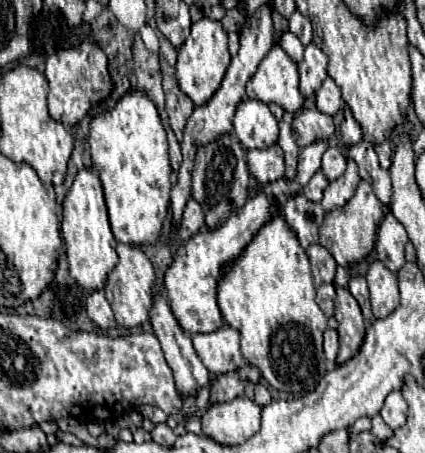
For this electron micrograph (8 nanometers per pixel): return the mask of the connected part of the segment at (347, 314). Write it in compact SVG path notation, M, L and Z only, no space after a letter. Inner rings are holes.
M336 286L336 314L338 320L338 334L340 334L340 352L336 364L344 364L352 356L358 354L362 340L364 340L364 318L360 312L358 302L354 296L342 288Z

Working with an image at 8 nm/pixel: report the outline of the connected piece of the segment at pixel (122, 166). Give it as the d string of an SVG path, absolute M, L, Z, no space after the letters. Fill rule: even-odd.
M142 90L126 94L112 112L98 114L90 124L90 154L108 204L114 238L128 246L154 244L170 204L168 142L154 102Z

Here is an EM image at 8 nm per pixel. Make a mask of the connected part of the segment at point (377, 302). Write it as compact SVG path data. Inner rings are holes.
M374 260L368 268L366 280L368 280L374 318L386 318L398 306L396 276L380 260Z

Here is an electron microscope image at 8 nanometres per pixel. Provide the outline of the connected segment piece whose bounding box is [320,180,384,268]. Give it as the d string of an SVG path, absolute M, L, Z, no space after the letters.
M360 180L352 200L344 208L332 210L326 214L326 218L320 226L320 244L332 252L332 256L336 258L336 262L340 266L350 268L352 262L358 262L364 256L368 256L368 252L372 252L376 228L378 228L378 222L382 216L384 216L382 202L374 196L370 184L366 180Z

